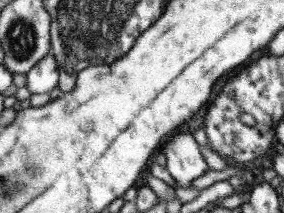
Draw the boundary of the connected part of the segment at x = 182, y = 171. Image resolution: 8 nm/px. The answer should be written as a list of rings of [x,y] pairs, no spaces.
[[[175,132],[160,150],[165,156],[165,168],[179,189],[189,189],[191,182],[208,169],[199,145],[187,132]]]

